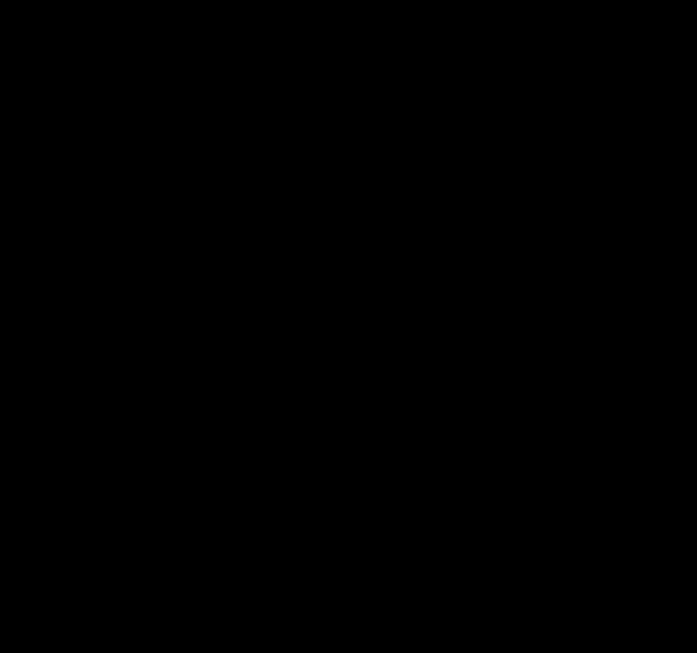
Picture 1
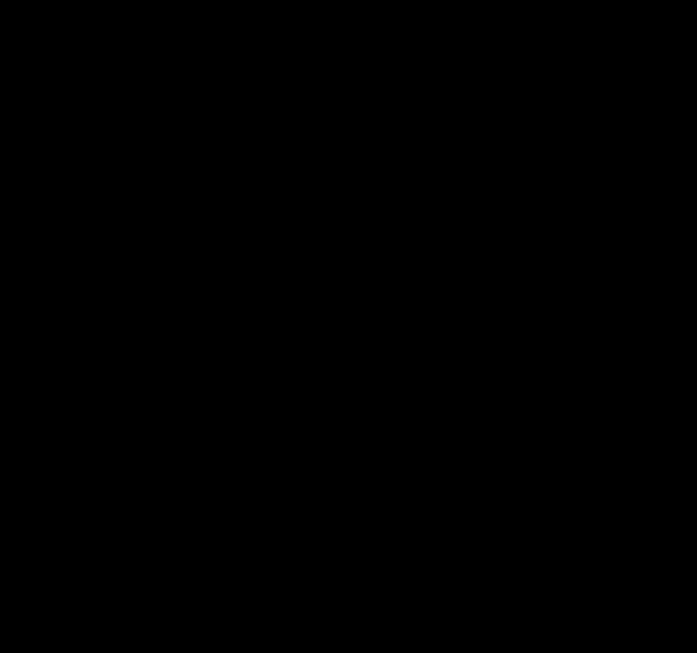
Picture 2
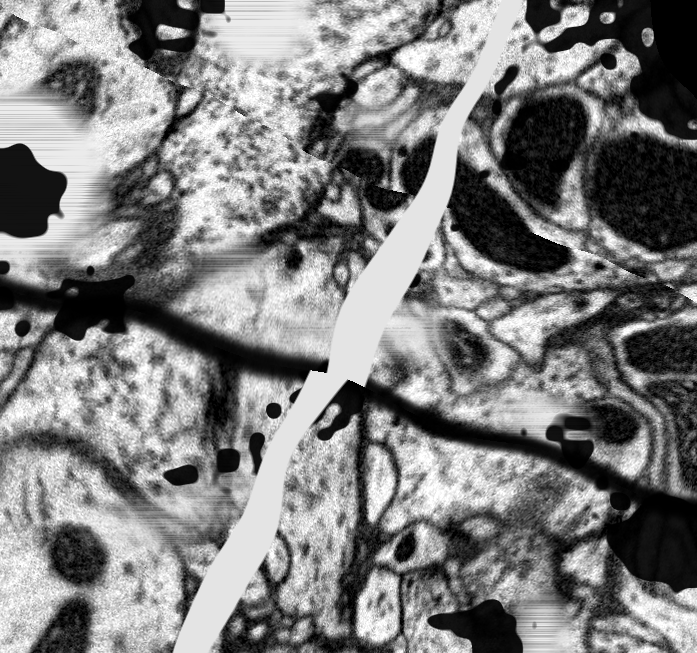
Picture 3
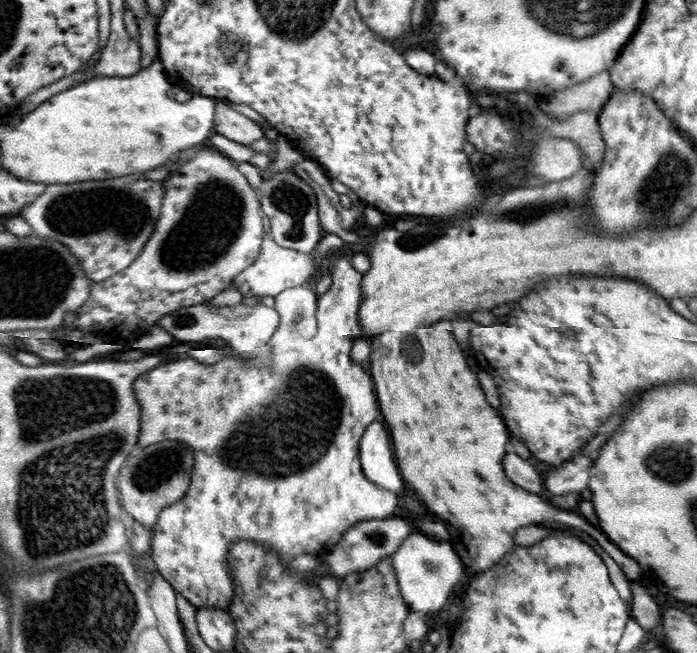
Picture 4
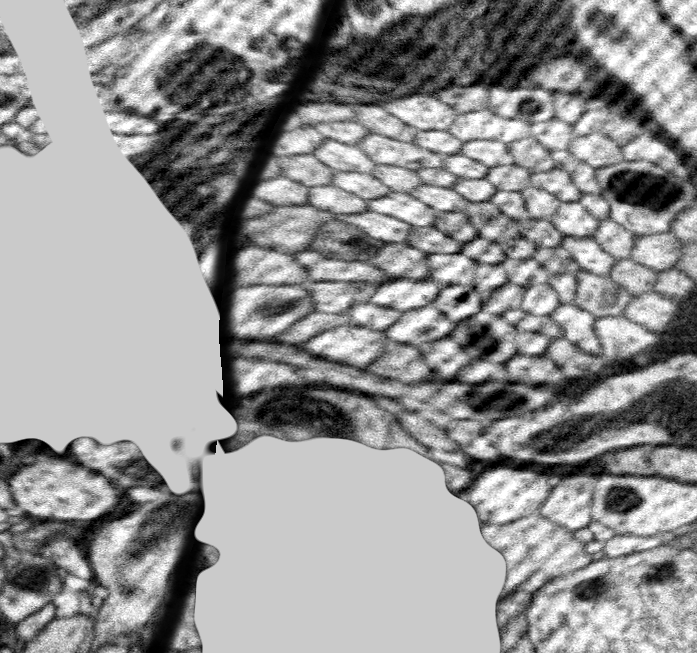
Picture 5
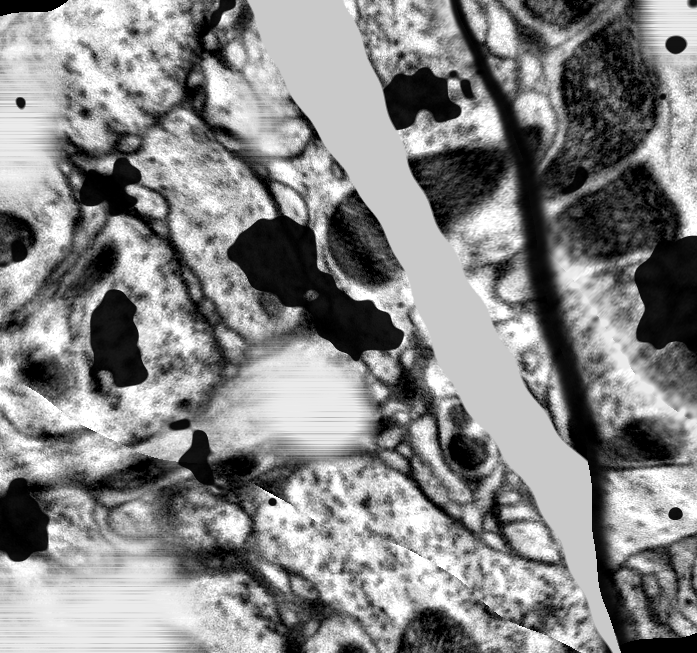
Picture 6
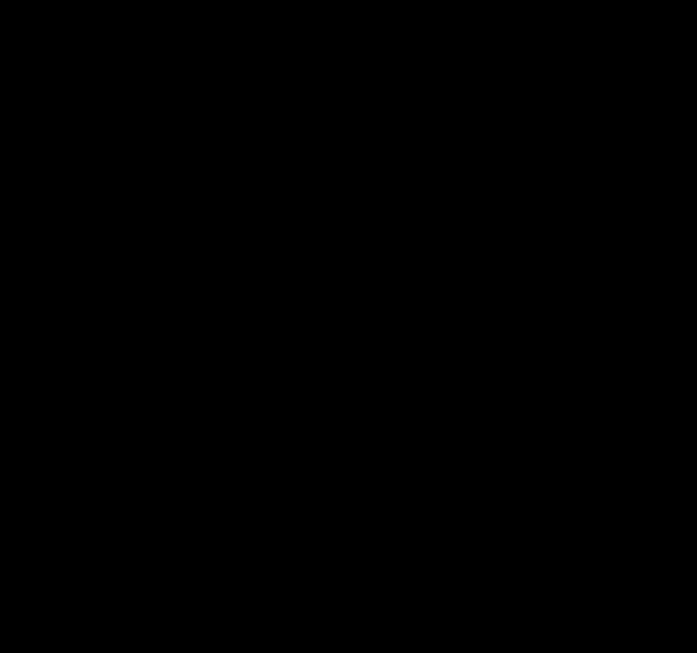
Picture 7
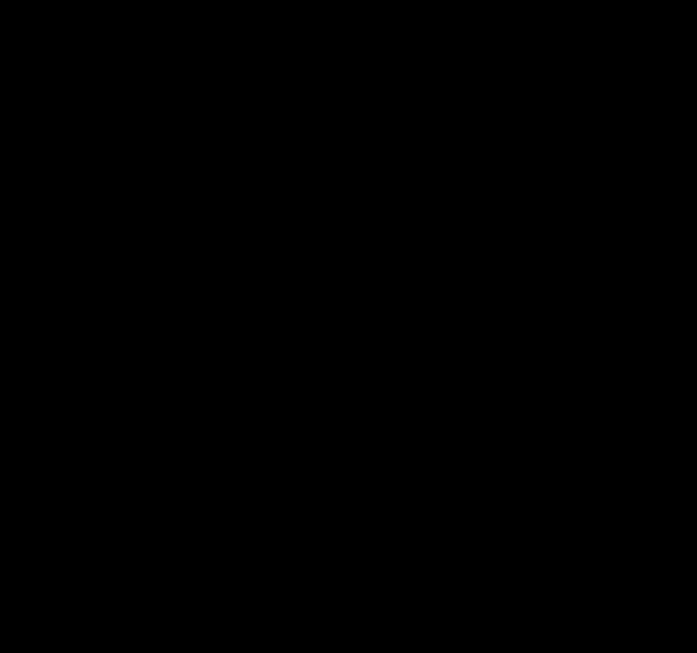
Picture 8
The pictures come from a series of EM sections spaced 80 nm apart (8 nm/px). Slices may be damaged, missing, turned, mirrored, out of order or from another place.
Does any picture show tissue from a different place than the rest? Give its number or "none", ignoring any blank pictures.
5

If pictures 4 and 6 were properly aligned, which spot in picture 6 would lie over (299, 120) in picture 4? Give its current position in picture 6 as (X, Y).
(456, 550)

